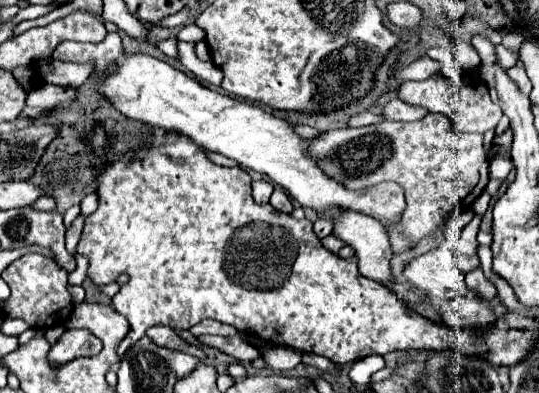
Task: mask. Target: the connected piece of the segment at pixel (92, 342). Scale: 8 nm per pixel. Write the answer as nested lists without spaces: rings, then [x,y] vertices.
[[[67,329],[47,353],[47,361],[53,369],[77,359],[77,357],[95,357],[101,353],[103,343],[89,333],[87,329]]]

